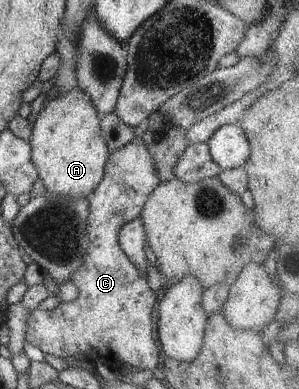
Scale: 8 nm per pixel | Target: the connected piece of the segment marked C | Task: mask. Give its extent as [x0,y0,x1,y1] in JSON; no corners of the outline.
[25,137,160,373]

